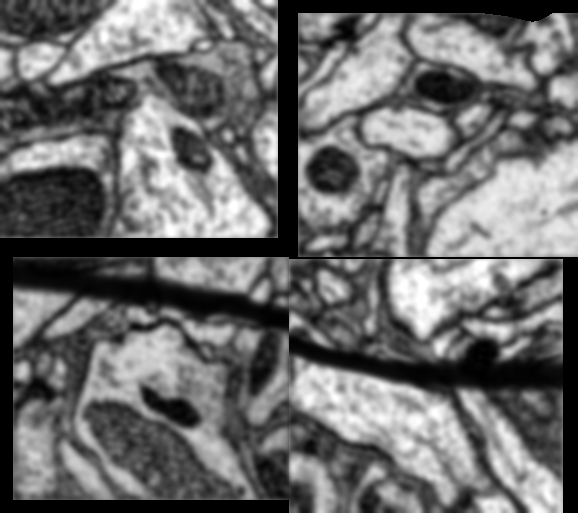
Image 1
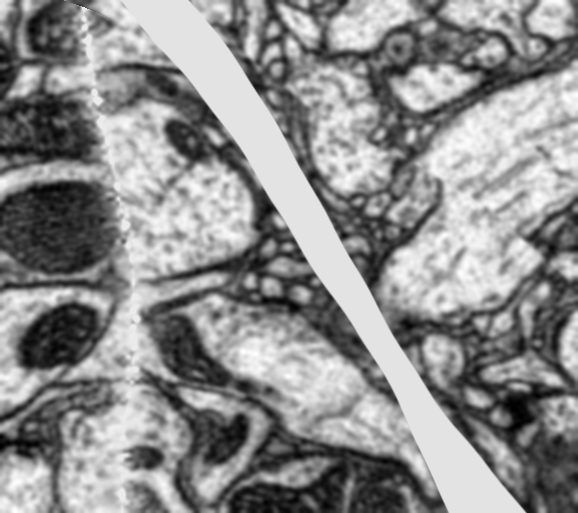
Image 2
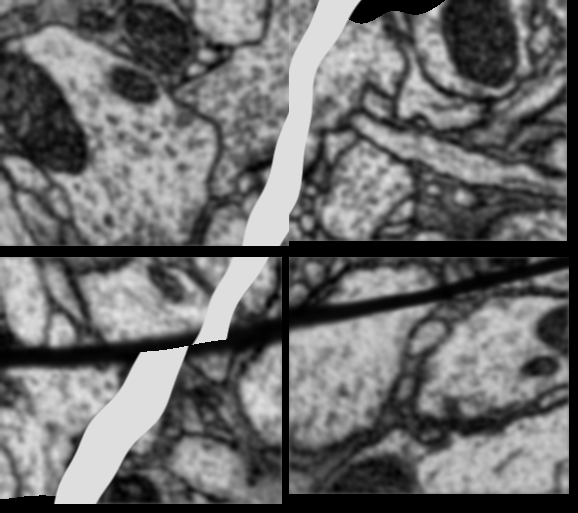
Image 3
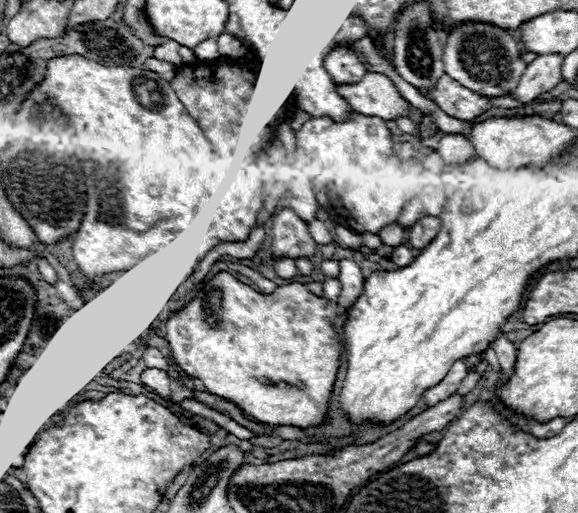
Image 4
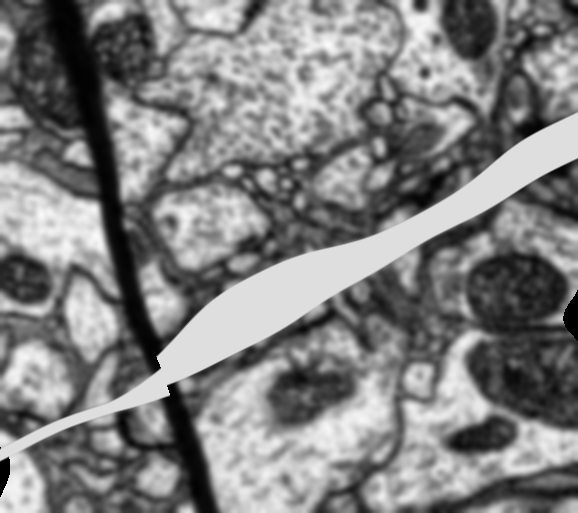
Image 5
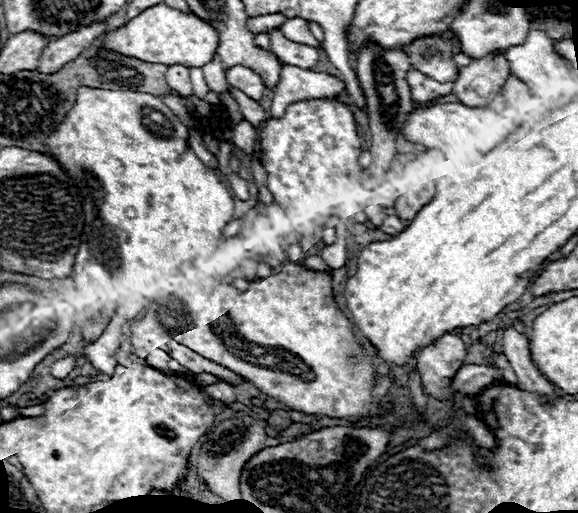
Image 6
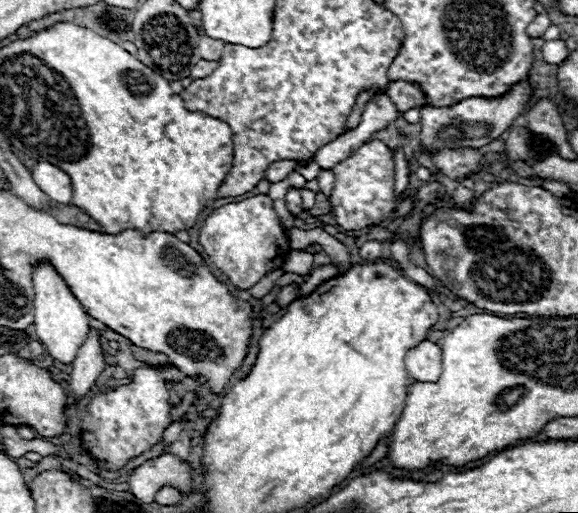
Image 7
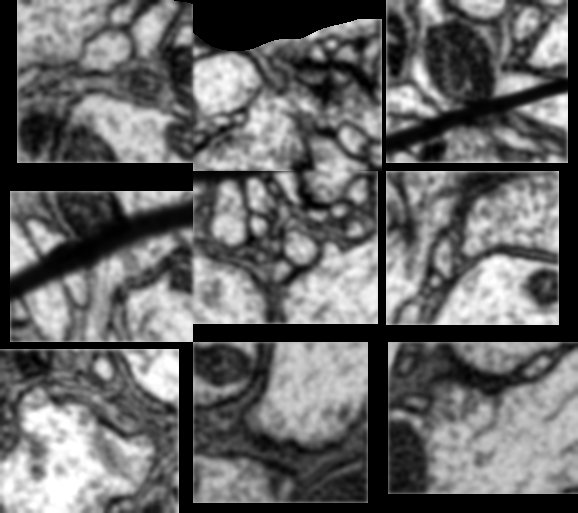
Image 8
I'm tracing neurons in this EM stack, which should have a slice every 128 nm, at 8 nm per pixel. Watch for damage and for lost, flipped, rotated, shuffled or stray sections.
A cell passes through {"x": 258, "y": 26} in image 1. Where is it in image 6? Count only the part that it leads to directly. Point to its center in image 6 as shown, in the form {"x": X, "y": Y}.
{"x": 295, "y": 85}

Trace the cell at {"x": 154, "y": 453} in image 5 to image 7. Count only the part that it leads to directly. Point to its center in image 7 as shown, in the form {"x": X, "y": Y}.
{"x": 144, "y": 482}

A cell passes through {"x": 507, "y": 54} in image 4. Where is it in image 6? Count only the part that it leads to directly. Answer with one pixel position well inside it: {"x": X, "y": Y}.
{"x": 433, "y": 55}

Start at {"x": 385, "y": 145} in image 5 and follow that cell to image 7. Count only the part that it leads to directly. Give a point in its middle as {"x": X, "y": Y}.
{"x": 401, "y": 163}

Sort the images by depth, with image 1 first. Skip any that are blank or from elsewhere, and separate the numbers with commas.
1, 2, 6, 4, 8, 3, 7, 5

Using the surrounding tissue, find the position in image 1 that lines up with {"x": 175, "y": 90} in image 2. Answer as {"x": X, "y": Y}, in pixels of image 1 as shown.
{"x": 169, "y": 73}

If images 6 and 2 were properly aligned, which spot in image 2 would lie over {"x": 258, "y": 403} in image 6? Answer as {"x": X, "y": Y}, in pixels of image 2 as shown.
{"x": 230, "y": 428}

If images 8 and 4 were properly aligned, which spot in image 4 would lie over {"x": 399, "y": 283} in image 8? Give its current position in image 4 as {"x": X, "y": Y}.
{"x": 459, "y": 307}

